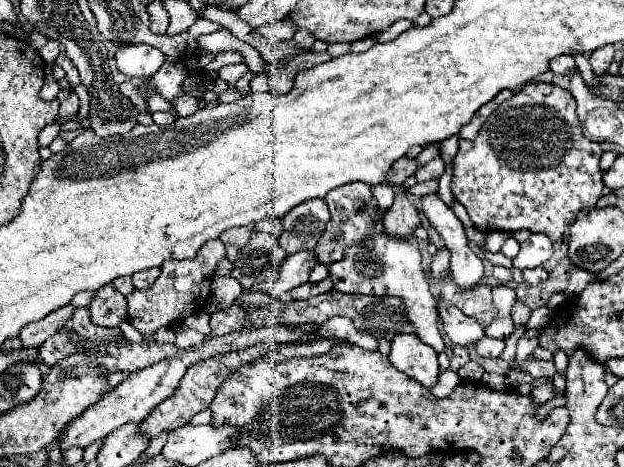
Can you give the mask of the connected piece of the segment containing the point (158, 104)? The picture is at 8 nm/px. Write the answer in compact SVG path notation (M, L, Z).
M153 94L153 96L149 96L149 98L147 98L147 104L149 104L149 112L157 112L157 110L161 110L161 112L171 112L175 118L179 118L179 114L177 114L177 110L173 108L173 104L167 102L161 94Z

